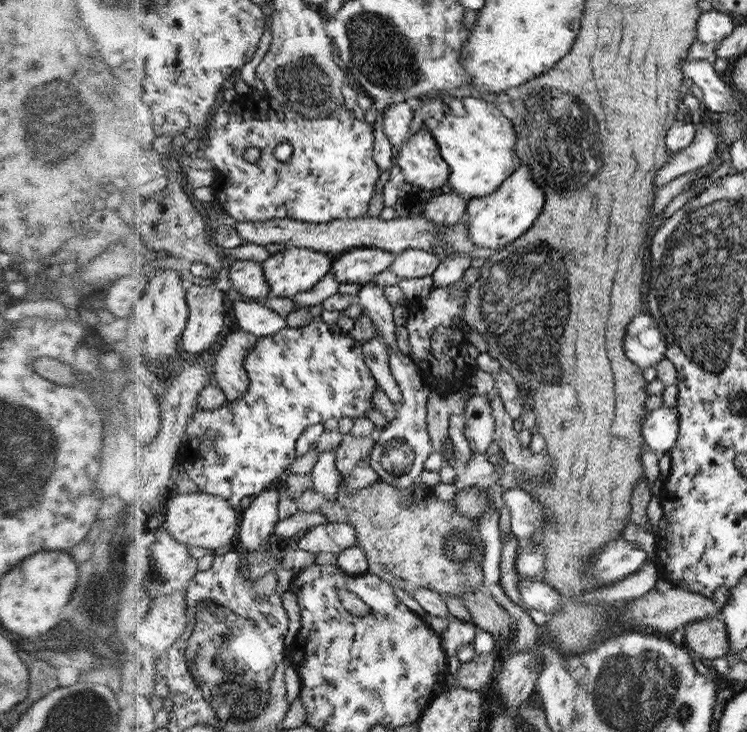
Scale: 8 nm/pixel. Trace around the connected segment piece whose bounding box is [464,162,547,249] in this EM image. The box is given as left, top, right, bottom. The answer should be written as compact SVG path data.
M521 162L519 170L500 186L499 190L488 196L468 200L464 221L468 224L470 240L480 248L504 248L508 243L522 237L539 218L547 196L539 184L532 180L530 168Z

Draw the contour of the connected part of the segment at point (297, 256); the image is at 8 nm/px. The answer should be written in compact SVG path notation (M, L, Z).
M285 247L263 262L273 296L291 298L312 290L330 274L334 260L324 251Z

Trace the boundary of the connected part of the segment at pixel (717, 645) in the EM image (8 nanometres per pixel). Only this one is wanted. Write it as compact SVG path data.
M702 619L685 625L685 642L706 663L725 657L731 650L724 620Z

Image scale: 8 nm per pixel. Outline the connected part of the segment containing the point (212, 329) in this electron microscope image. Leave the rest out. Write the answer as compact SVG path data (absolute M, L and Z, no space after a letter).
M195 285L188 290L191 318L182 337L184 355L202 356L210 350L226 328L230 306L226 294L216 285Z

